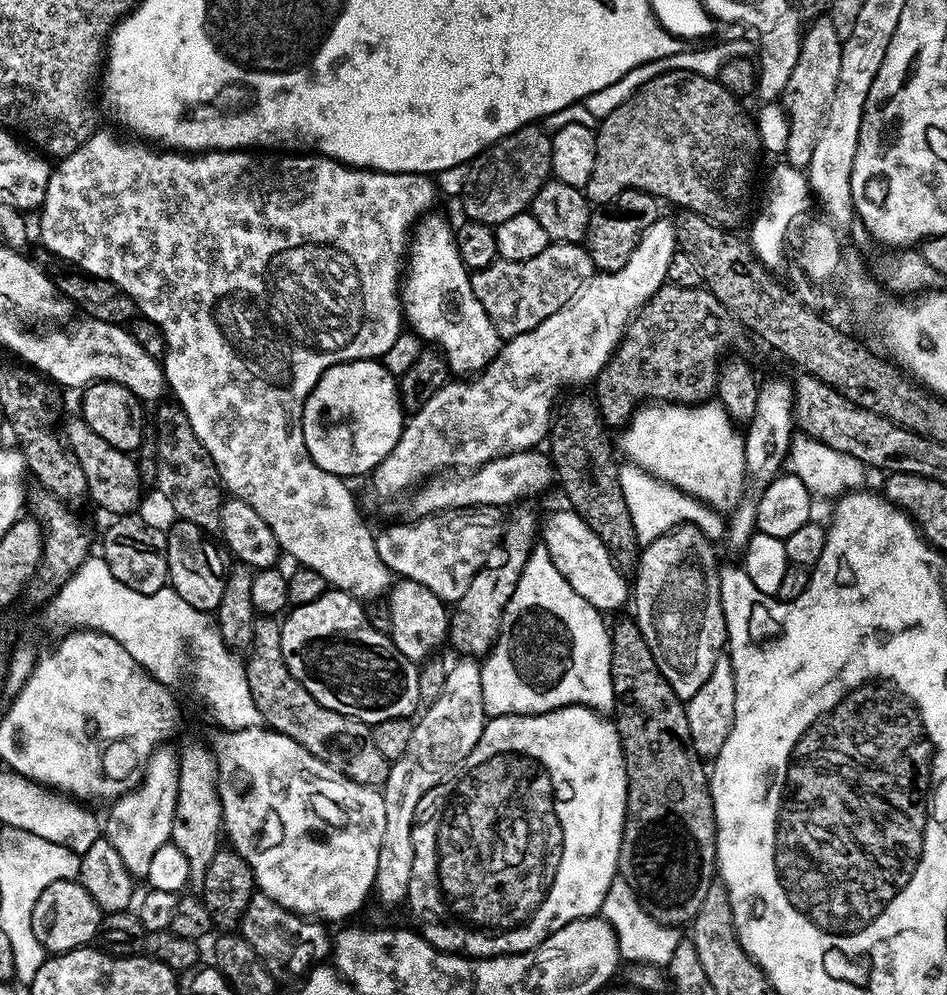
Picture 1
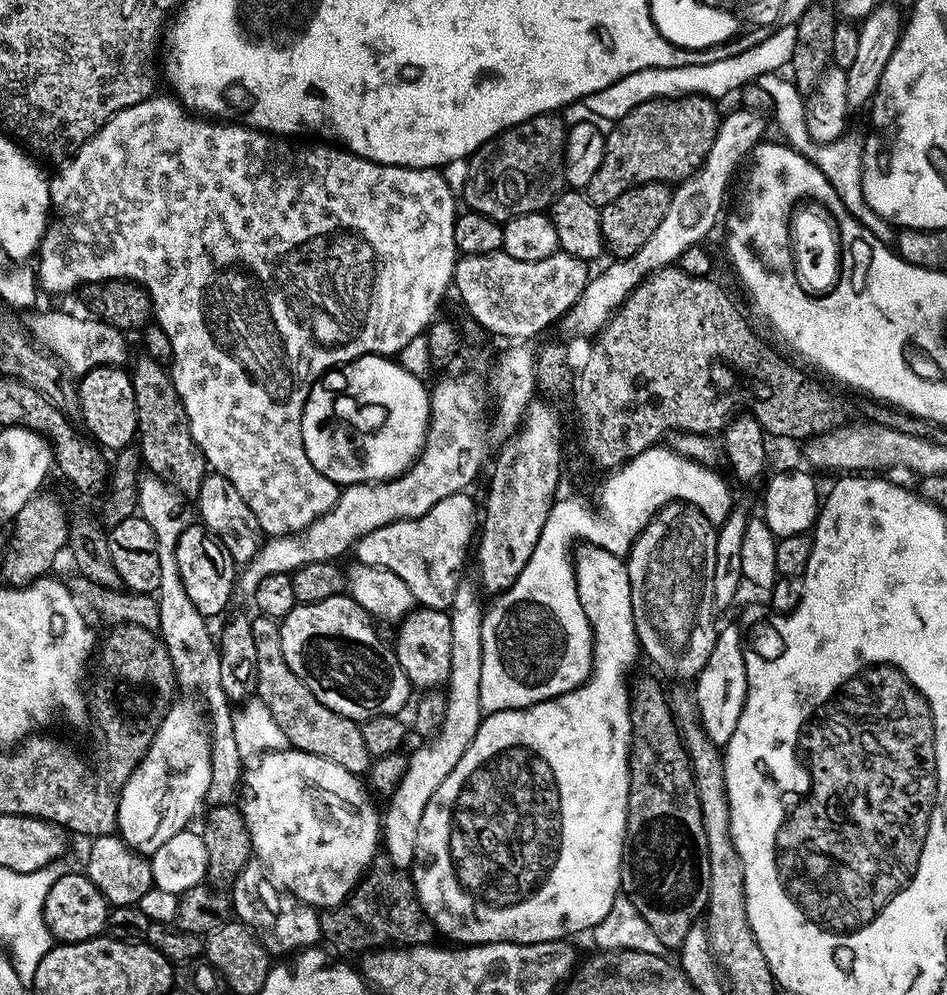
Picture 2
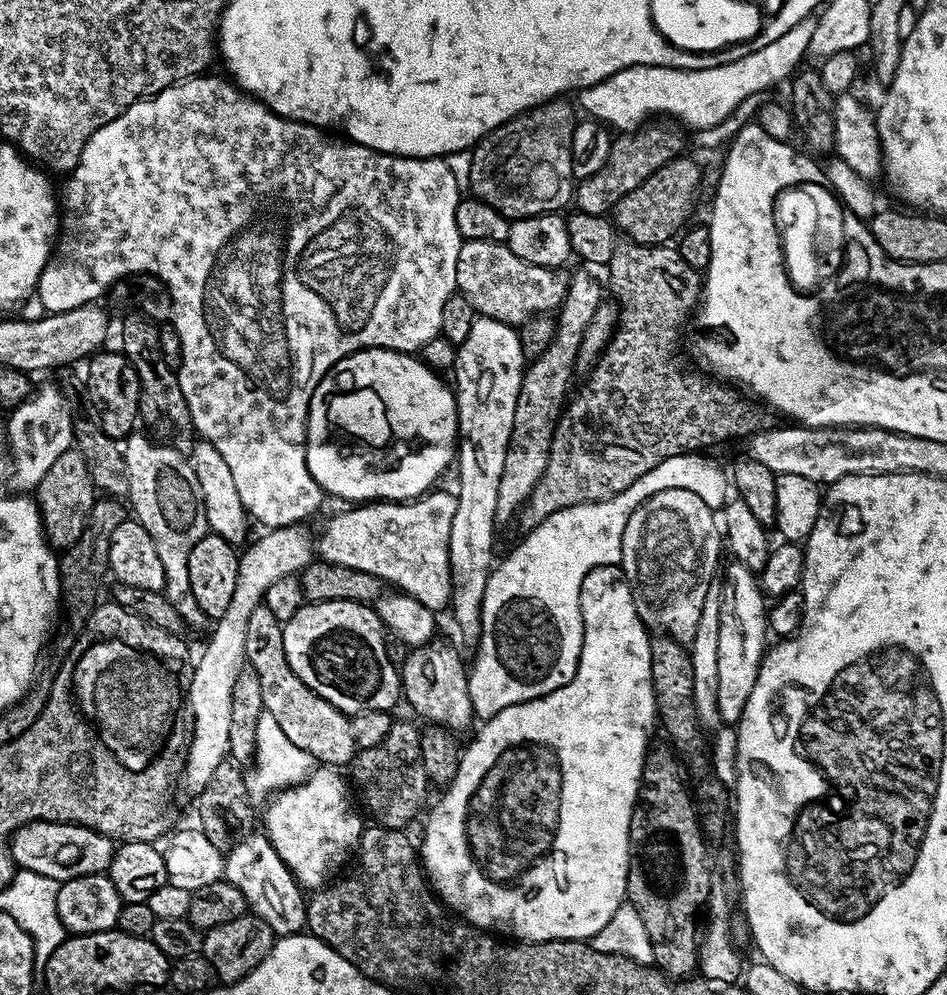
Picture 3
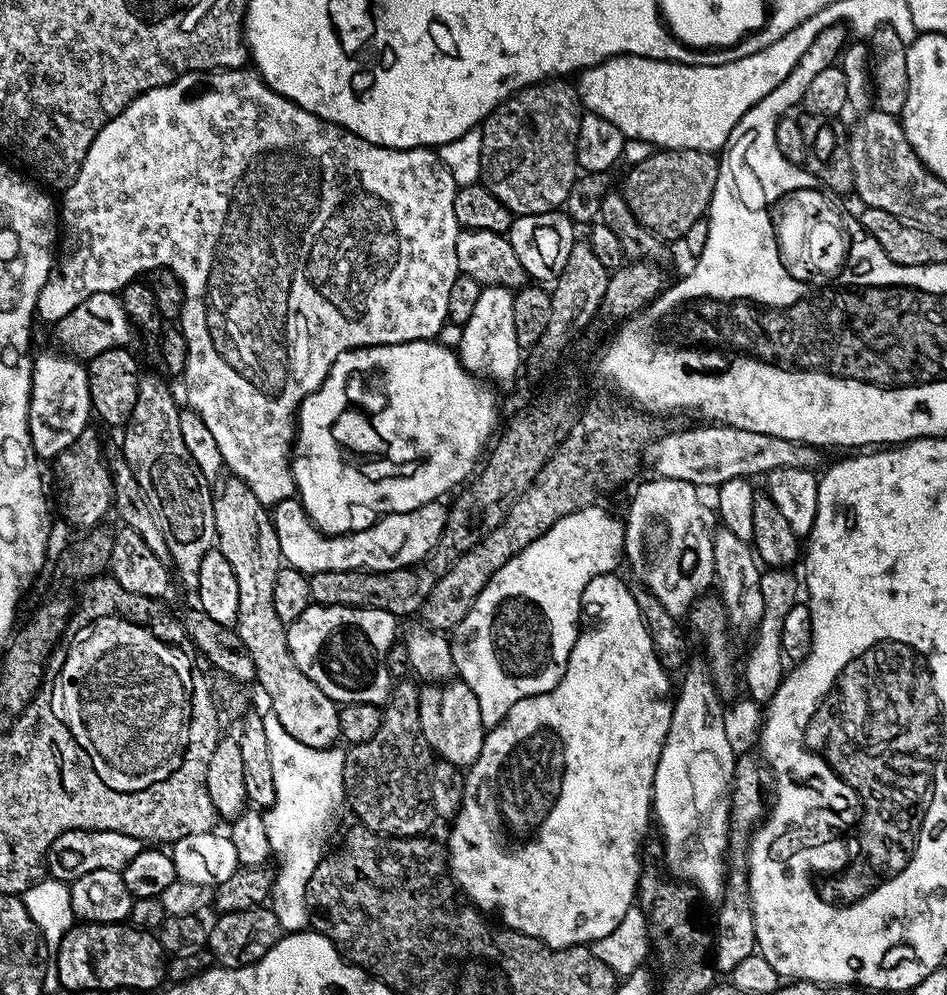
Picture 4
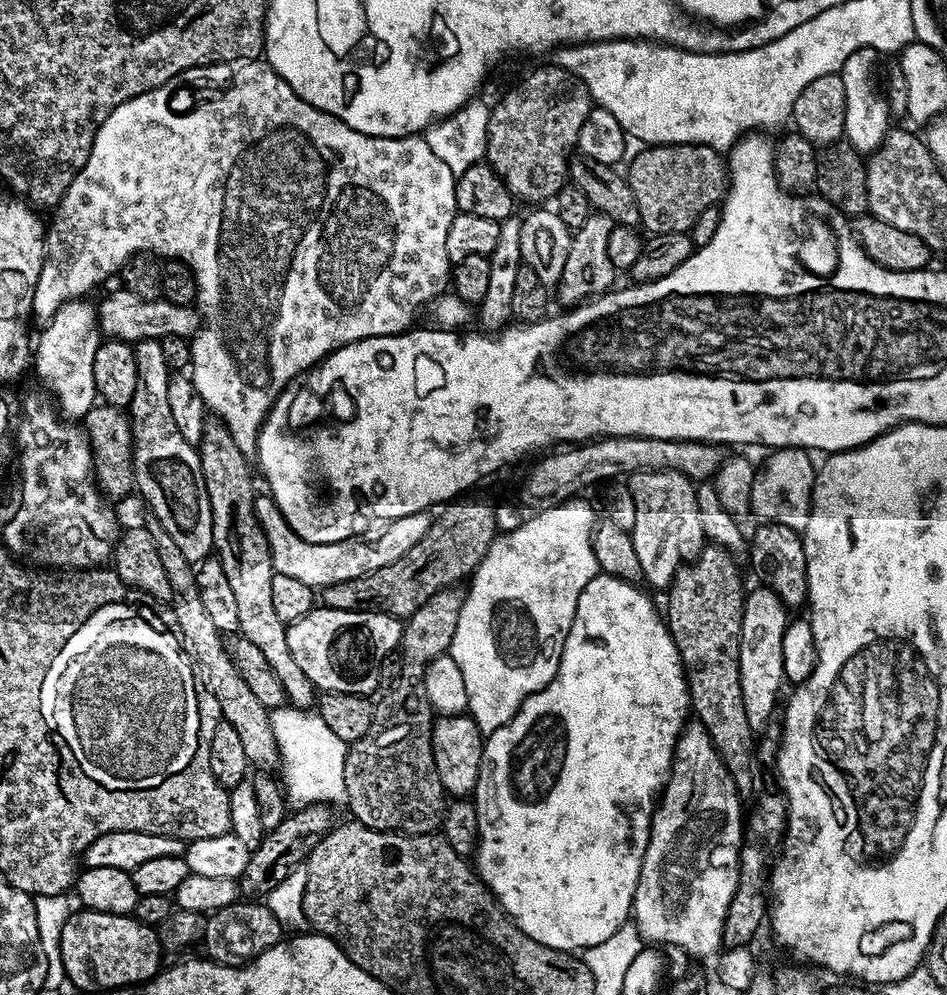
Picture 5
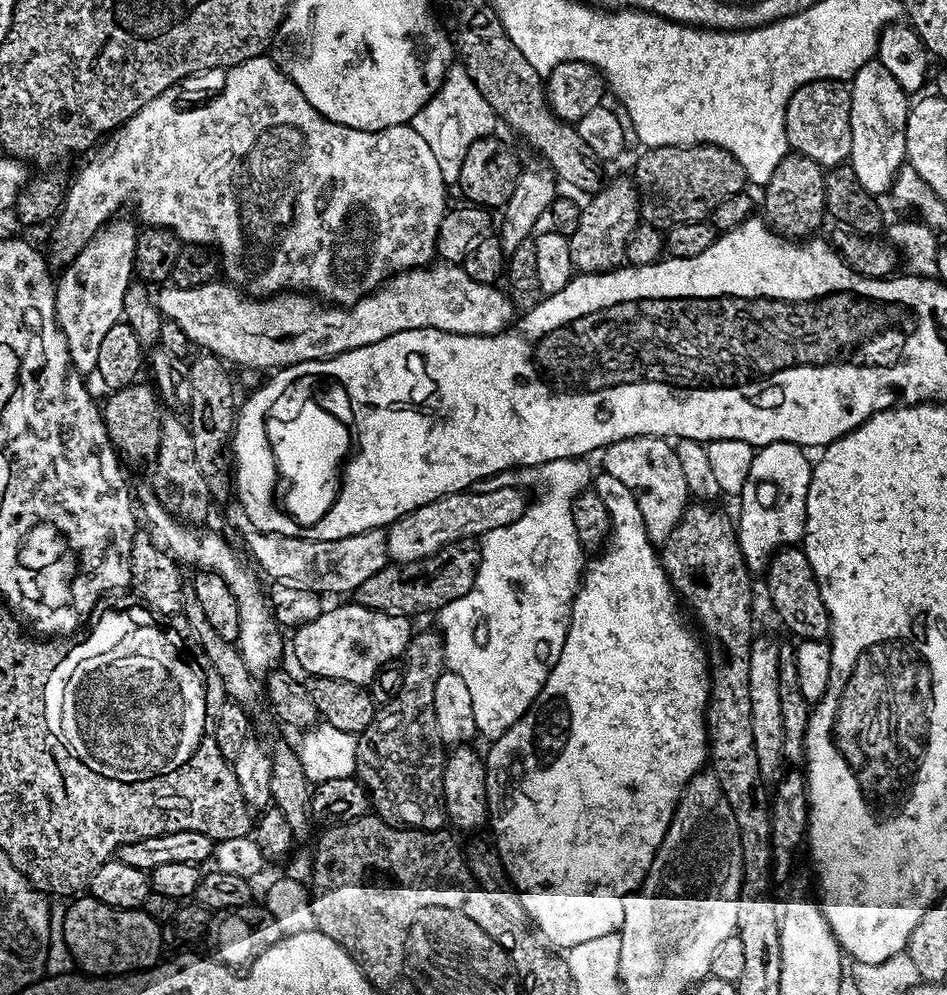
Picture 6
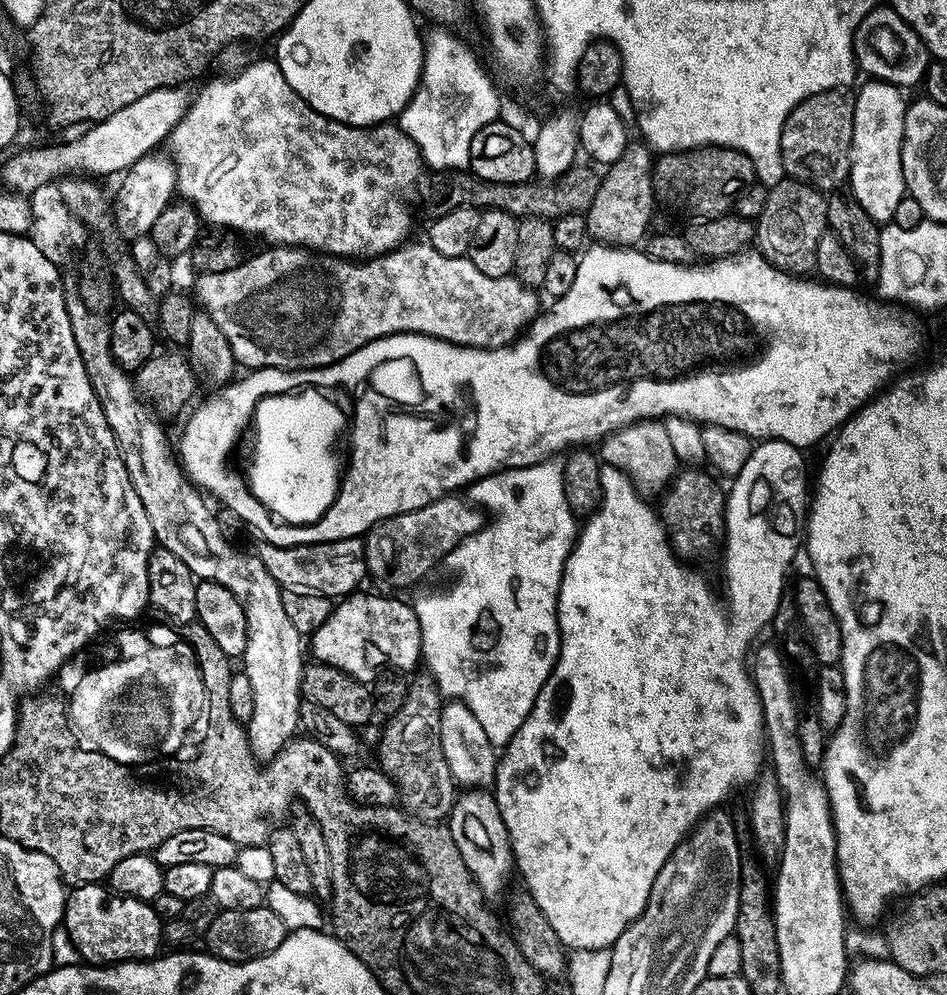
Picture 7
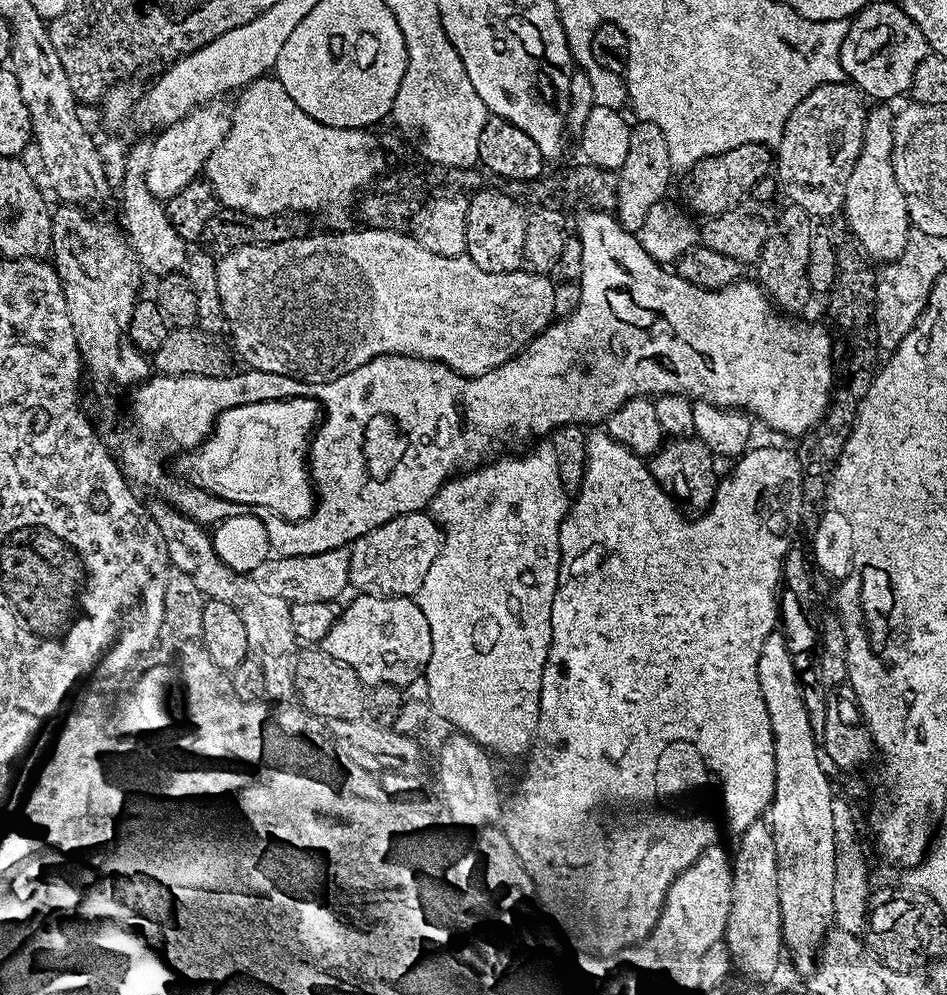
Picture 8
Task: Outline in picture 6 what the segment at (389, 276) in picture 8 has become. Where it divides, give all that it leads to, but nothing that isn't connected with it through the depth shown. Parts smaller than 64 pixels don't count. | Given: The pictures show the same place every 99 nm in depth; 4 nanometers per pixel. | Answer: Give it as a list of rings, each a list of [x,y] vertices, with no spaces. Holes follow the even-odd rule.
[[[436,262],[431,266],[398,272],[376,291],[369,296],[363,296],[357,304],[351,306],[325,306],[311,295],[295,290],[257,298],[255,295],[252,297],[240,292],[244,290],[231,282],[220,283],[213,282],[193,288],[164,286],[155,293],[154,303],[161,317],[174,322],[178,330],[186,333],[186,338],[195,347],[197,344],[200,350],[220,357],[229,365],[242,364],[248,368],[279,370],[311,360],[329,360],[330,357],[343,352],[382,342],[387,336],[419,328],[433,328],[467,336],[493,336],[504,331],[514,320],[514,307],[507,291],[499,292],[496,284],[474,282],[474,278],[470,278],[470,274],[466,274],[463,267],[453,266],[448,262]]]

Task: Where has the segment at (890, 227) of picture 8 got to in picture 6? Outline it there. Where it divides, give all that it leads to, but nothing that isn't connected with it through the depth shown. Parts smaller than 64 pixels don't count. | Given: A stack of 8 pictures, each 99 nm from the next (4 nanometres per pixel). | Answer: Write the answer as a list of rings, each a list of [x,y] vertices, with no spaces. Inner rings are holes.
[[[879,59],[867,60],[852,75],[850,81],[852,97],[850,98],[850,134],[852,135],[852,155],[850,163],[858,182],[877,198],[883,197],[891,189],[892,179],[905,163],[906,122],[910,107],[909,93],[898,86],[898,78],[882,66]]]

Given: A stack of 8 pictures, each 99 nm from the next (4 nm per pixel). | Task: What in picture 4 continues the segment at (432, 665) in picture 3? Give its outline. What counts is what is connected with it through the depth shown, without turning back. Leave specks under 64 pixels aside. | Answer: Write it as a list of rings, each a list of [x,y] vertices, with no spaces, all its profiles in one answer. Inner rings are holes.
[[[452,678],[439,684],[425,683],[423,687],[419,689],[418,718],[422,722],[422,734],[428,747],[443,763],[453,764],[465,770],[471,768],[478,754],[482,754],[482,742],[486,735],[482,710],[478,710],[478,698],[474,698],[474,690],[470,690],[470,686],[466,686],[459,678]]]

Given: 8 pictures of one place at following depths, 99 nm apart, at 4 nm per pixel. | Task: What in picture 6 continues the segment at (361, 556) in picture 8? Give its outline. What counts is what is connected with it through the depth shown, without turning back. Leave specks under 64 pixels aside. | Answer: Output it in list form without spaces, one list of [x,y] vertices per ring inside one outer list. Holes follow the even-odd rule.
[[[492,488],[489,492],[480,490],[465,490],[446,494],[426,506],[418,506],[418,510],[408,512],[402,518],[388,525],[389,561],[397,564],[418,562],[448,544],[456,544],[460,540],[471,541],[473,538],[483,538],[490,530],[498,530],[502,526],[510,526],[523,516],[526,499],[516,488]]]

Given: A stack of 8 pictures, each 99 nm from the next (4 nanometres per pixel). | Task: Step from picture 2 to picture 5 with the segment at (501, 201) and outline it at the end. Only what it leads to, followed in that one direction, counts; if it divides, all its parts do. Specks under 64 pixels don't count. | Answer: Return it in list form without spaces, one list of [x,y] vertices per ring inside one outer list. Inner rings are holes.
[[[548,62],[545,68],[536,68],[517,88],[512,88],[504,97],[501,98],[500,104],[492,104],[488,114],[488,133],[486,134],[486,150],[484,151],[486,162],[502,178],[506,190],[517,200],[529,200],[530,205],[536,206],[541,202],[539,200],[551,201],[556,192],[564,187],[568,180],[568,161],[573,155],[576,143],[578,142],[578,130],[582,130],[582,122],[586,122],[586,114],[590,114],[593,108],[592,95],[586,90],[586,86],[574,74],[570,74],[565,68],[559,68],[556,63]]]

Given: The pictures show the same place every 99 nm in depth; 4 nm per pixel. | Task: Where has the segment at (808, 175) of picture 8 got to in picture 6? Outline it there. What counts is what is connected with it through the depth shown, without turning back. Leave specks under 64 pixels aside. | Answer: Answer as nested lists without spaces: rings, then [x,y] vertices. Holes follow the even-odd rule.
[[[843,80],[806,82],[790,98],[786,106],[786,138],[788,147],[797,156],[805,156],[827,170],[845,163],[852,155],[850,134],[850,98],[852,89]]]

